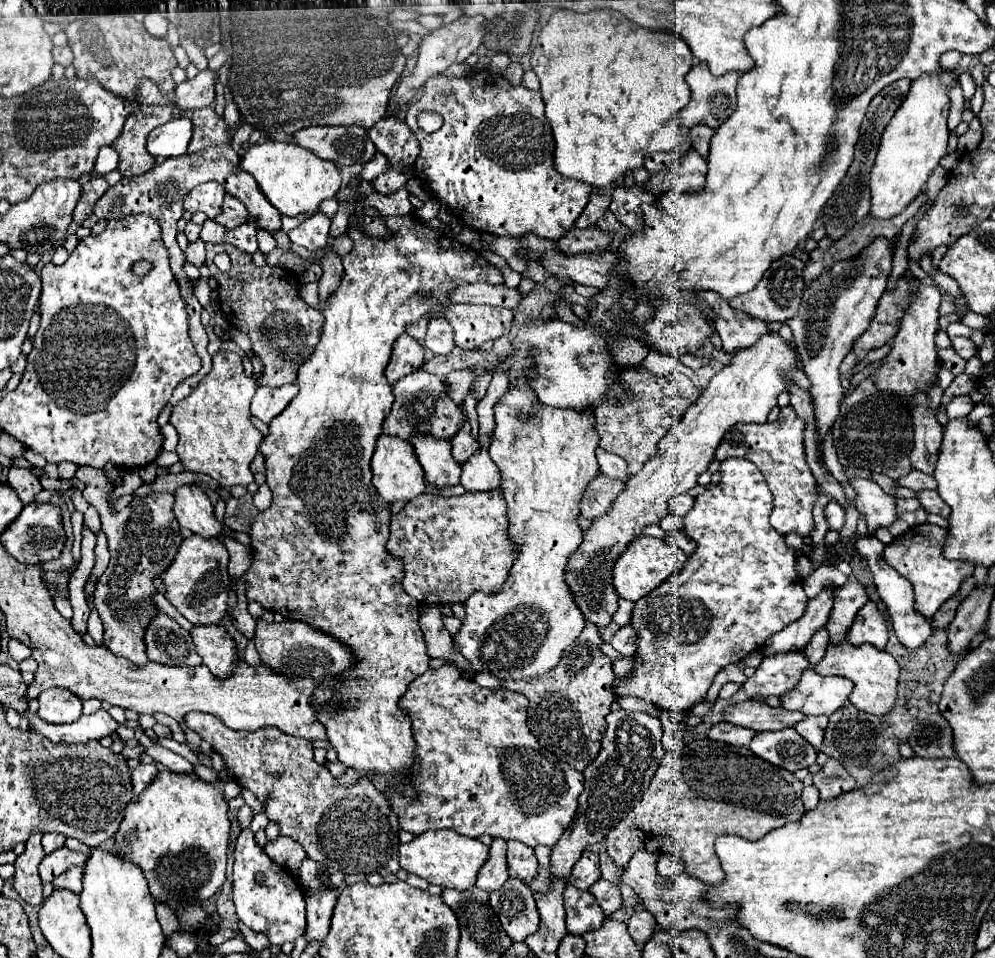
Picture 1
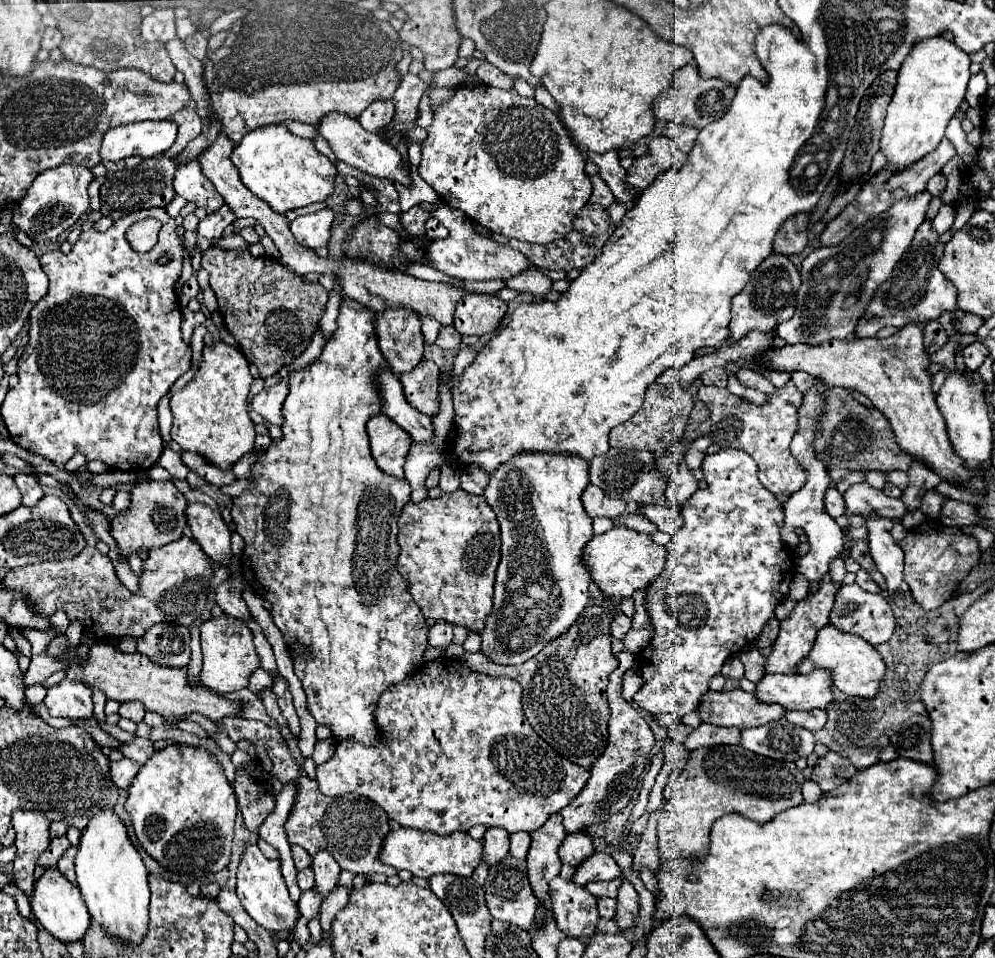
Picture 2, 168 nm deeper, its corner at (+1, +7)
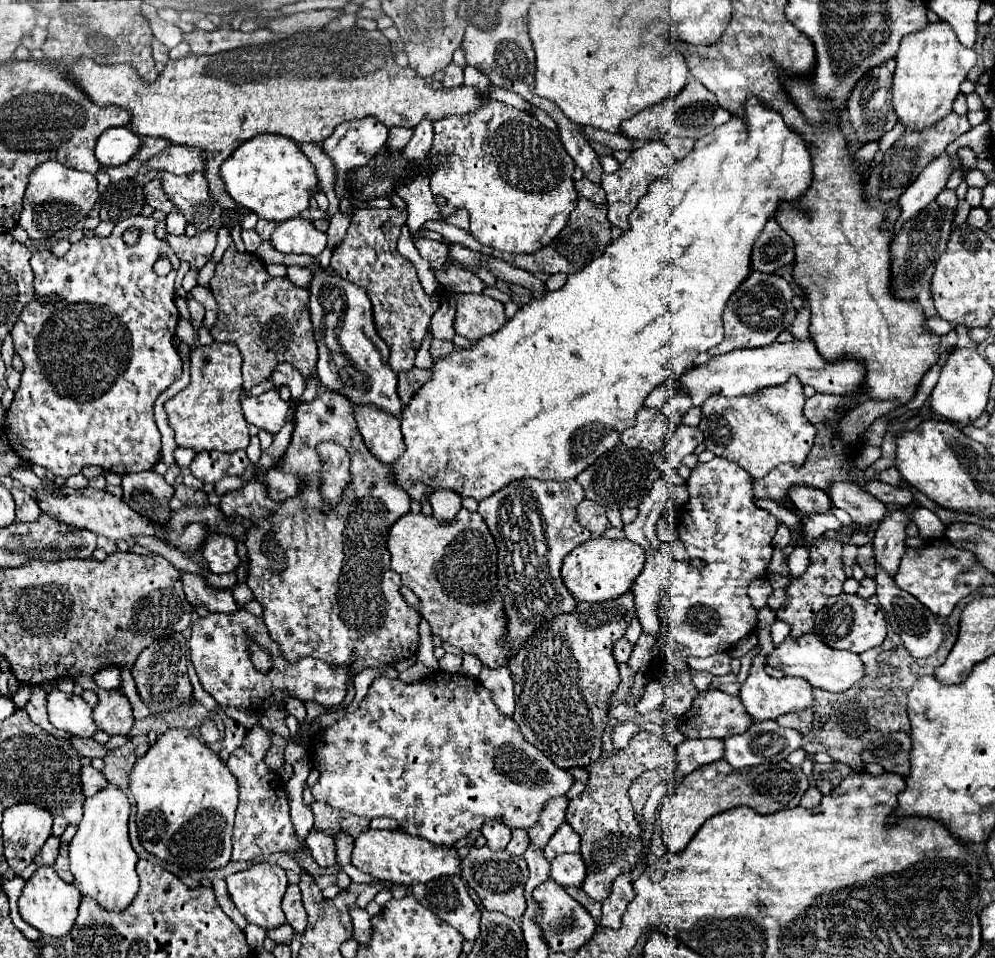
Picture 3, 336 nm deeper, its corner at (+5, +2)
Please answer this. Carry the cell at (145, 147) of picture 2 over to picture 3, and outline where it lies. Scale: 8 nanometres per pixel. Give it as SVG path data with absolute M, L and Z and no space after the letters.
M130 127L108 129L98 137L94 155L104 167L118 167L134 157L140 149L140 137Z

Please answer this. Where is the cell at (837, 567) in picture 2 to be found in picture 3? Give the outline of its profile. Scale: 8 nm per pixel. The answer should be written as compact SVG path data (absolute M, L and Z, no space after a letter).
M852 543L844 545L844 571L848 573L848 577L852 575L852 563L856 561L856 551L858 551L858 545L852 545Z

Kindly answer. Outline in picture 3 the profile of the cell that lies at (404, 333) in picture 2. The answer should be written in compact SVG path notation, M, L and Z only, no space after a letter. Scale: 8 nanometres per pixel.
M356 209L346 233L346 239L334 249L330 267L344 279L364 287L374 305L374 321L378 335L390 347L392 371L408 371L414 367L416 349L428 333L428 325L436 309L440 307L438 295L424 293L416 267L404 255L398 253L396 243L400 229L406 223L404 209Z

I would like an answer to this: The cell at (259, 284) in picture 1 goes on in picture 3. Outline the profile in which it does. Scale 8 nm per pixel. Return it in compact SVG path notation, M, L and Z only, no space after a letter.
M230 245L216 265L210 289L218 303L218 319L210 329L216 341L238 345L244 363L242 377L244 389L256 387L270 379L272 371L280 363L304 365L304 359L316 359L316 339L308 311L308 289L288 281L288 277L270 277L264 269L262 259L252 253L238 253Z

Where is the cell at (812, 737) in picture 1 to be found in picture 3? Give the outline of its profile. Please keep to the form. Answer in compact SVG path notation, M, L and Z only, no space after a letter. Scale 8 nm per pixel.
M806 709L806 711L790 711L786 715L780 715L776 719L776 723L782 725L782 727L796 729L800 733L808 733L812 729L812 709Z

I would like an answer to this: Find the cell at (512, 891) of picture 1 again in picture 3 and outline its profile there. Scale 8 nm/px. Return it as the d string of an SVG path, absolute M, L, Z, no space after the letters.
M470 847L466 857L460 857L460 877L464 879L466 887L472 889L482 905L488 911L500 911L512 919L520 919L526 911L524 899L524 883L528 879L528 867L524 857L510 855L506 849L490 851L490 847Z

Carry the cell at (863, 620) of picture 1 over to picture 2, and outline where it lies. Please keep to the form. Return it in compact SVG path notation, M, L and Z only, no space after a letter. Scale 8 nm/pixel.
M844 584L838 594L836 594L836 602L834 608L830 612L830 624L834 624L838 630L842 632L850 632L850 634L858 634L862 636L866 642L870 642L872 646L882 644L886 640L890 640L892 632L894 632L894 614L890 604L882 598L882 594L870 594L860 590L858 584Z

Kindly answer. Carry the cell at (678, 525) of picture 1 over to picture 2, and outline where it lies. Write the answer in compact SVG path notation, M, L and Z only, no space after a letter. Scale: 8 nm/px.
M652 504L650 506L644 506L644 516L648 520L652 520L658 526L658 530L668 532L672 536L682 526L682 516L678 512L674 512L672 508L668 508L668 506L652 506Z

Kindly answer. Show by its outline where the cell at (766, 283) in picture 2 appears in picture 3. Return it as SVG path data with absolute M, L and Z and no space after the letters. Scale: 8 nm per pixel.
M752 271L750 277L730 295L722 325L724 325L724 341L712 349L708 355L724 355L734 349L748 349L748 347L766 347L776 341L776 337L790 327L794 321L794 307L792 307L794 291L780 275L768 275L760 271Z

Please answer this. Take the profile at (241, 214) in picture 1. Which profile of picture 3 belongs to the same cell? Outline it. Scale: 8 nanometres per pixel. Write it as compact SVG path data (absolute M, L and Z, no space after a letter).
M218 225L202 231L196 237L186 237L186 235L166 235L164 237L164 241L174 249L180 261L186 261L190 265L190 271L184 275L184 281L182 281L182 287L186 291L190 291L196 285L198 271L210 261L210 255L216 245L216 233L218 233Z

